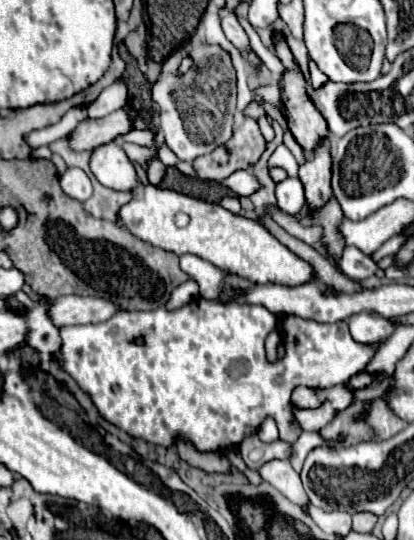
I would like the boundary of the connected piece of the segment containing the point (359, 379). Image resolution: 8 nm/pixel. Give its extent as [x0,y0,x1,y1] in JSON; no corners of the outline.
[349,372,373,390]

